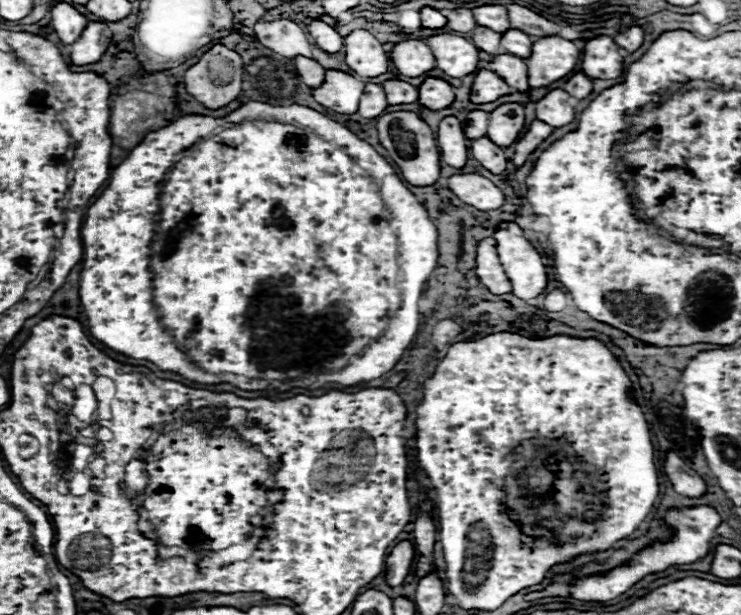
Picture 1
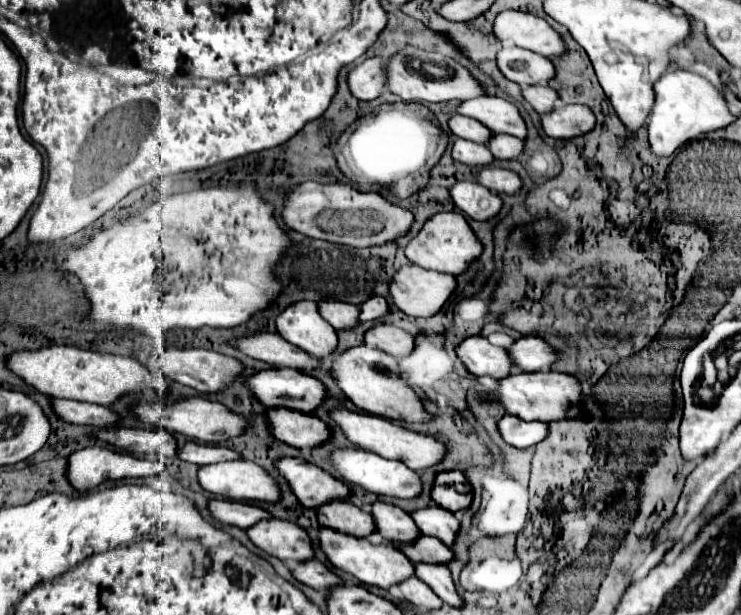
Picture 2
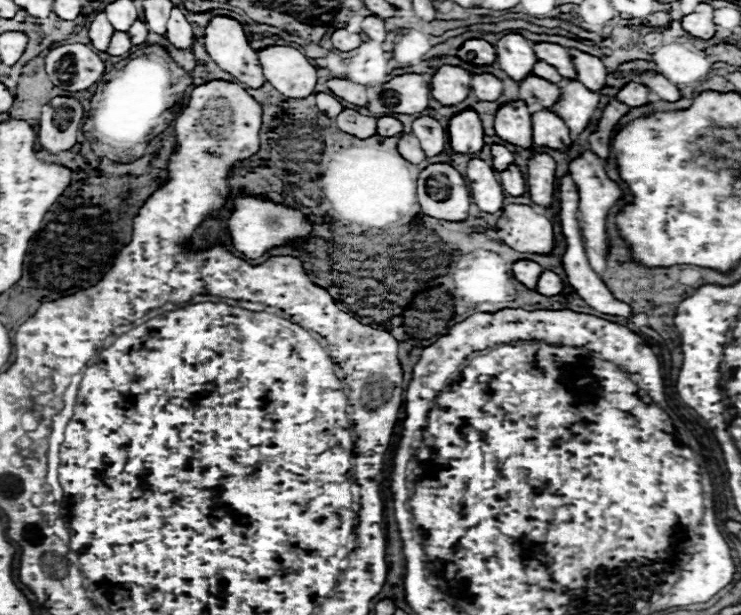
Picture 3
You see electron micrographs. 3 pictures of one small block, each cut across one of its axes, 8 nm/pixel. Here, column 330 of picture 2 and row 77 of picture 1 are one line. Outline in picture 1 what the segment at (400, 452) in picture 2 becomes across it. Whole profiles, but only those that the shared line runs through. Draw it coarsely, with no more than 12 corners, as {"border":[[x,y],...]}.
{"border":[[424,40],[396,44],[390,60],[400,74],[418,78],[436,68]]}

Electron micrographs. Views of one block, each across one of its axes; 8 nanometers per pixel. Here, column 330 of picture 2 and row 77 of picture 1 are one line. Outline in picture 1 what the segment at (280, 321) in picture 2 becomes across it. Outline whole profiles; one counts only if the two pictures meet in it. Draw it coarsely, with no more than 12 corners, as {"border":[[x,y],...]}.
{"border":[[326,72],[312,90],[316,102],[338,114],[356,114],[364,82]]}

